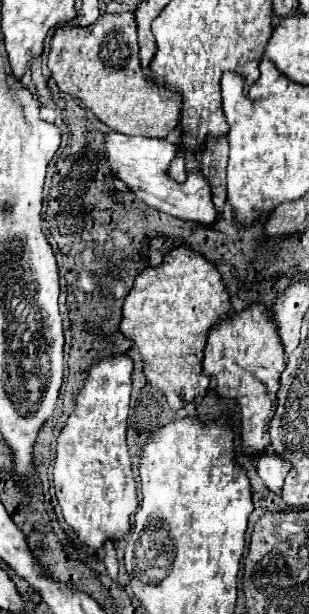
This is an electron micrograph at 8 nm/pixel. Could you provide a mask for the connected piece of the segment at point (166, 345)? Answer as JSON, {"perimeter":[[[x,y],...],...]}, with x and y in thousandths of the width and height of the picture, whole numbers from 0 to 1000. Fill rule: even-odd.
{"perimeter":[[[583,401],[563,410],[550,410],[537,417],[537,427],[518,433],[518,440],[472,436],[434,456],[434,466],[395,498],[388,541],[434,557],[434,564],[460,577],[466,612],[479,625],[492,625],[498,632],[518,632],[518,638],[537,645],[537,655],[557,668],[583,668],[602,651],[654,655],[654,648],[667,645],[667,635],[680,625],[680,616],[654,609],[654,573],[667,564],[667,547],[673,547],[673,537],[693,531],[693,524],[718,524],[725,518],[738,518],[744,502],[751,498],[744,498],[738,476],[693,430],[673,427],[654,414],[621,410],[608,401]]]}

